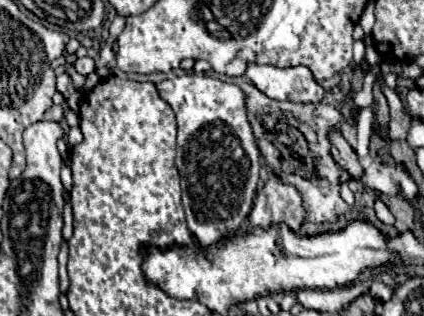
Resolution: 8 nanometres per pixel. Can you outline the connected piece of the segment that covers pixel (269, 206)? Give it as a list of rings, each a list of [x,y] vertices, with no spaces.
[[[273,174],[255,196],[253,210],[247,218],[247,232],[253,232],[255,228],[271,228],[271,224],[287,224],[293,232],[301,232],[307,218],[307,206],[303,204],[301,192]]]

